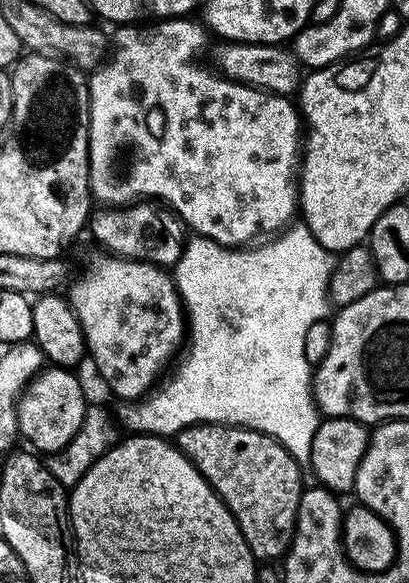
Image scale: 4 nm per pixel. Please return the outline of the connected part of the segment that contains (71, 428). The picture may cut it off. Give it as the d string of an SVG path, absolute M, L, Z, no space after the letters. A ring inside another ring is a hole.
M45 368L28 383L16 403L20 425L19 437L24 438L33 451L47 456L67 448L75 434L82 428L86 399L80 382L68 368Z

